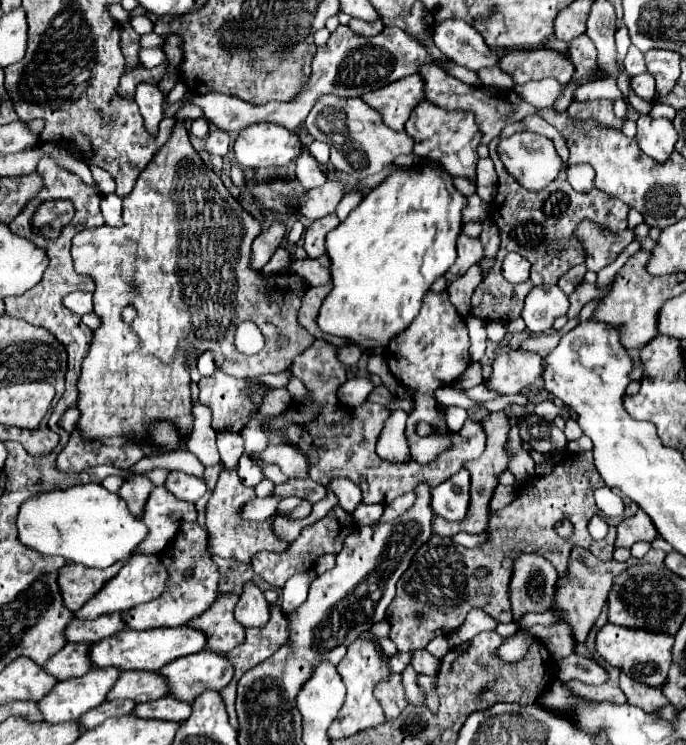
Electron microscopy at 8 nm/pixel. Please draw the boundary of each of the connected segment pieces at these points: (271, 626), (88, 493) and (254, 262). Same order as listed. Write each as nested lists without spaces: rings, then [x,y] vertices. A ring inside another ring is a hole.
[[[274,603],[274,605],[270,605],[268,623],[264,627],[248,627],[244,641],[238,647],[234,647],[232,651],[226,653],[226,659],[234,667],[234,677],[220,691],[220,695],[222,695],[224,703],[226,703],[226,709],[228,709],[228,715],[230,715],[230,725],[234,729],[238,729],[238,719],[236,719],[236,711],[234,711],[234,699],[236,699],[236,685],[238,685],[242,673],[246,673],[248,669],[256,667],[264,659],[274,655],[280,647],[284,647],[288,643],[288,637],[290,637],[288,619],[282,613],[282,609]]]
[[[100,483],[72,485],[26,499],[18,511],[16,529],[20,543],[42,555],[60,555],[66,561],[96,569],[126,561],[148,535],[146,525],[126,509],[126,503]]]
[[[274,223],[274,225],[270,225],[268,231],[262,231],[262,233],[254,239],[254,243],[252,243],[250,269],[260,271],[260,269],[270,261],[270,257],[274,255],[274,251],[282,245],[284,235],[286,235],[286,229],[284,229],[282,223]]]

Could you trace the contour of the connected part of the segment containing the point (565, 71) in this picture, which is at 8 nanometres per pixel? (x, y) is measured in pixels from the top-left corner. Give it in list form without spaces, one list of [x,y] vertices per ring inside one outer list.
[[[544,47],[510,51],[498,59],[498,67],[508,73],[516,85],[546,77],[552,77],[564,85],[574,75],[574,65],[570,65],[566,55]]]

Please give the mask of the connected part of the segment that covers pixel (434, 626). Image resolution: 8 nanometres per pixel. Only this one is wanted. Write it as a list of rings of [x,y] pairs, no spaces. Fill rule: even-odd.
[[[586,451],[586,453],[570,453],[566,455],[566,459],[558,461],[554,471],[546,477],[532,477],[528,479],[522,487],[518,487],[518,497],[516,501],[512,501],[508,507],[492,513],[490,517],[490,537],[488,537],[488,543],[484,543],[482,547],[478,549],[466,549],[462,545],[456,545],[452,539],[442,539],[438,535],[432,535],[428,543],[424,543],[410,567],[406,569],[406,573],[398,579],[398,585],[396,585],[396,597],[394,601],[390,603],[388,611],[386,611],[386,621],[390,623],[390,639],[396,643],[398,649],[422,649],[428,645],[428,641],[432,641],[434,637],[438,635],[448,635],[450,631],[454,631],[456,627],[460,627],[466,619],[466,613],[472,609],[472,607],[480,607],[484,609],[488,615],[496,617],[498,621],[502,623],[510,623],[512,621],[512,609],[510,609],[510,599],[508,599],[508,583],[510,583],[510,569],[514,565],[514,557],[522,551],[538,551],[542,553],[548,561],[552,561],[552,565],[556,567],[556,571],[560,575],[566,575],[566,567],[568,567],[568,557],[570,557],[570,549],[574,545],[574,541],[580,541],[580,545],[584,549],[592,549],[594,555],[598,555],[600,559],[610,559],[612,557],[612,545],[606,543],[606,541],[594,541],[588,533],[588,521],[594,517],[594,515],[600,515],[606,522],[610,522],[610,519],[614,519],[614,523],[620,521],[620,517],[608,517],[596,507],[594,503],[594,489],[598,487],[604,487],[606,483],[602,481],[600,473],[596,471],[594,467],[594,459],[592,459],[592,451]],[[568,519],[574,527],[574,533],[572,537],[568,539],[562,539],[556,535],[554,527],[556,523]],[[478,567],[484,567],[486,569],[486,577],[484,579],[478,579],[474,575],[474,571]]]

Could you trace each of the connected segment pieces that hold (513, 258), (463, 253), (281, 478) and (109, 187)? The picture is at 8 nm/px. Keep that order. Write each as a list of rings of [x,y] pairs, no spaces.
[[[510,252],[508,257],[504,259],[502,271],[504,271],[504,278],[508,282],[525,282],[530,275],[530,262],[516,252]]]
[[[466,233],[458,235],[456,249],[458,249],[458,259],[450,267],[450,273],[454,273],[454,275],[464,275],[476,261],[482,259],[482,243],[480,243],[480,239],[468,237]]]
[[[252,459],[252,462],[264,469],[264,475],[266,475],[274,485],[282,485],[282,483],[286,483],[286,481],[288,481],[288,479],[286,479],[286,475],[282,475],[282,473],[280,473],[280,469],[277,465],[262,463],[260,459]]]
[[[90,163],[88,167],[90,167],[92,175],[94,175],[94,181],[100,185],[100,189],[102,189],[104,193],[112,193],[112,191],[116,189],[114,179],[112,179],[112,175],[110,175],[110,173],[106,173],[104,169],[100,169],[100,167],[98,167],[98,165],[94,165],[94,163]]]

